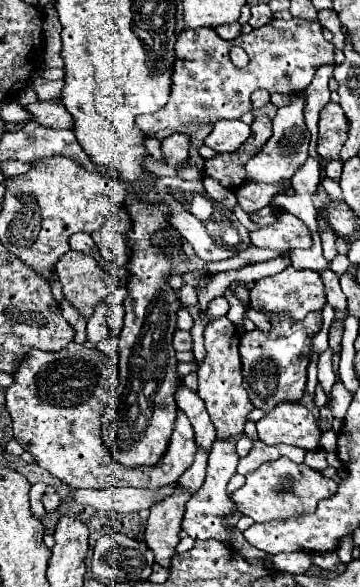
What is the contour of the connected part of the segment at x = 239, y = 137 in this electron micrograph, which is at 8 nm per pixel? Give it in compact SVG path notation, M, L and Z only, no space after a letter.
M240 119L232 121L218 121L212 127L212 133L206 137L204 145L214 149L216 153L230 153L234 149L240 149L240 145L250 137L250 125L242 123Z

